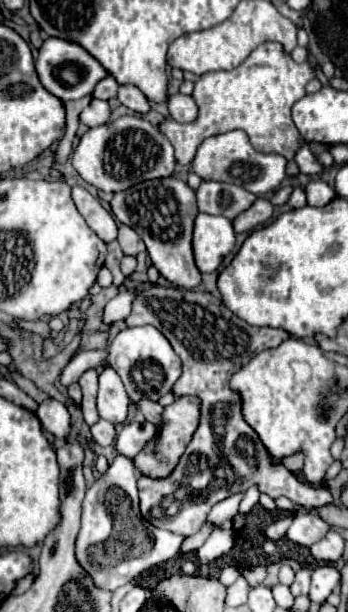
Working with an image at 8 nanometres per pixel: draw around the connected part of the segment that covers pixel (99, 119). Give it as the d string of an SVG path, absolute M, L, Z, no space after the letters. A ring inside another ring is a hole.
M93 99L91 105L83 109L81 123L85 123L87 127L99 127L99 125L103 125L103 123L109 121L109 115L111 115L109 103L101 101L101 99Z

